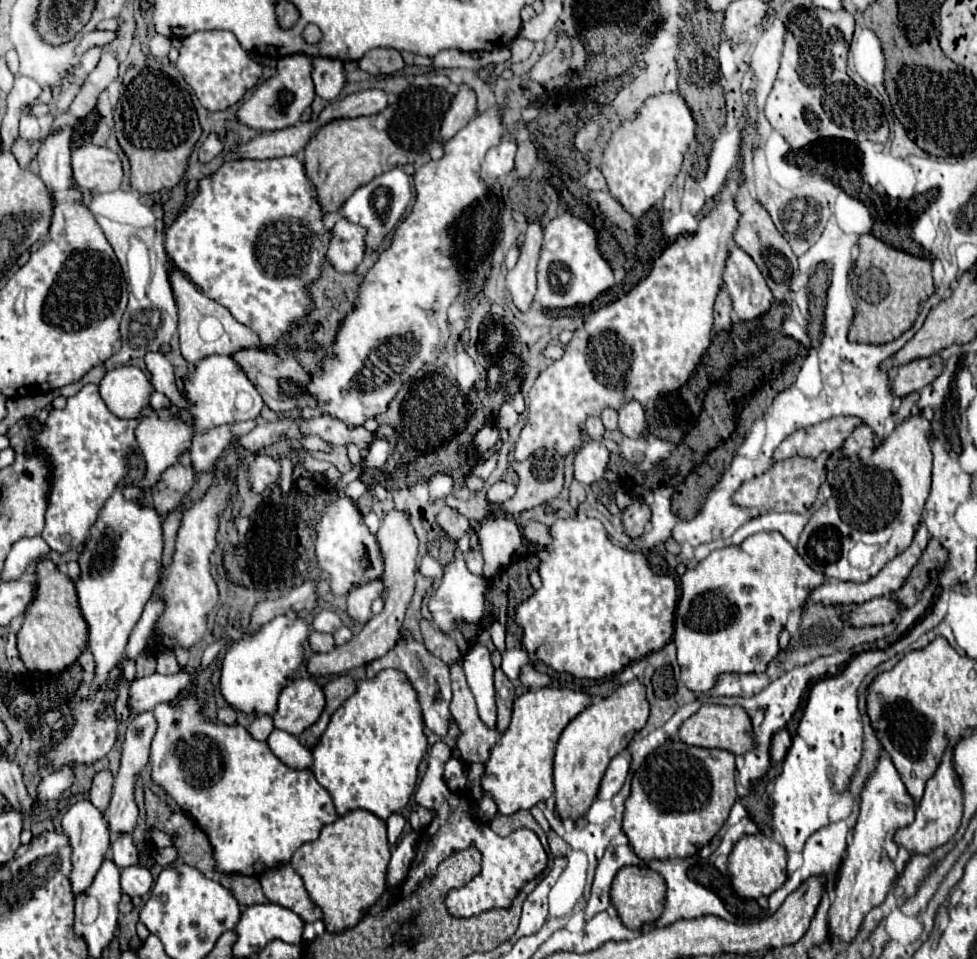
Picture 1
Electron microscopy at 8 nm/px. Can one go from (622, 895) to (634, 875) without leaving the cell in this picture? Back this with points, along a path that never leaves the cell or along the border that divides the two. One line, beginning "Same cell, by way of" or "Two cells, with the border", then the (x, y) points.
Same cell, by way of (623, 880)

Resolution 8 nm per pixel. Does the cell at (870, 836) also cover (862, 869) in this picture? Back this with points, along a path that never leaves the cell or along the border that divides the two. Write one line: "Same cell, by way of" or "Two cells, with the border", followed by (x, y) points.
Same cell, by way of (864, 845), (863, 868)

